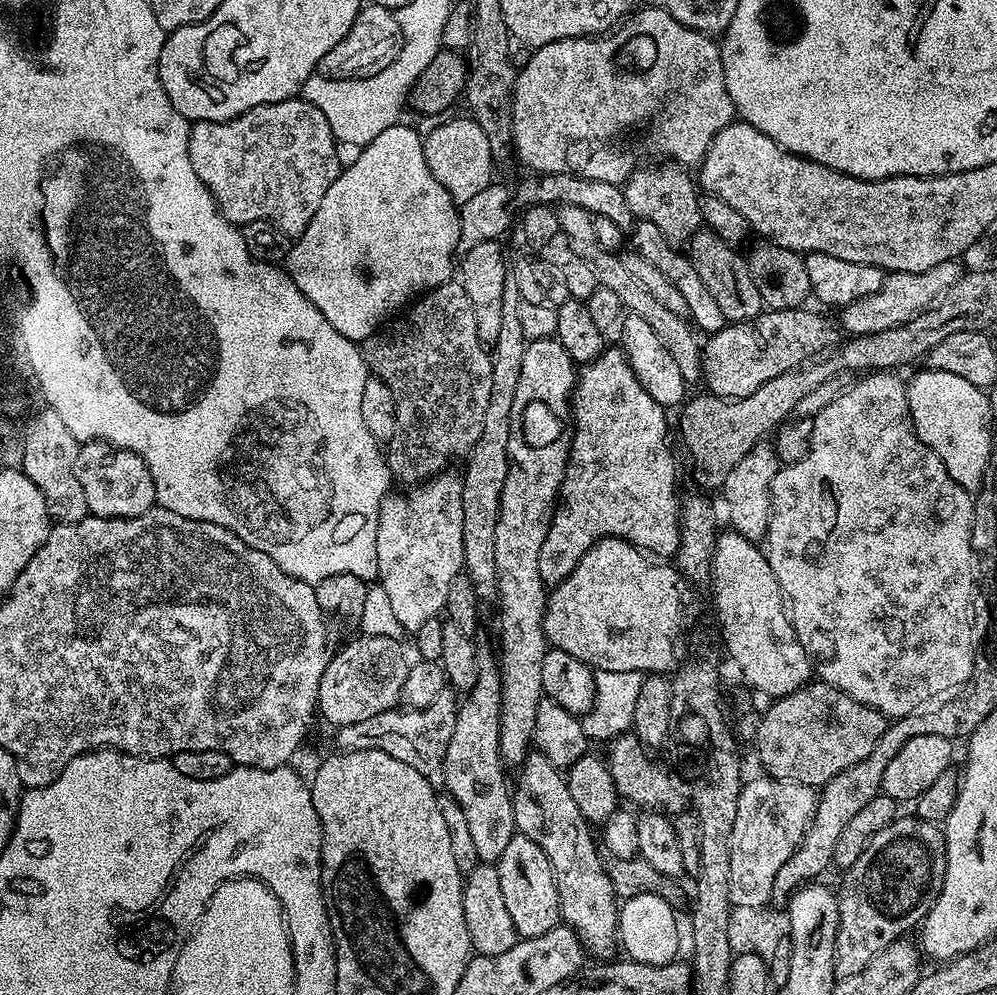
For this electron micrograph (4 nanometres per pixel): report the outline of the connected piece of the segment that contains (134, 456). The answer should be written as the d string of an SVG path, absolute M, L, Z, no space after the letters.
M102 440L81 443L76 473L82 490L86 490L86 506L91 515L125 520L146 514L156 504L152 475L137 452L109 451Z

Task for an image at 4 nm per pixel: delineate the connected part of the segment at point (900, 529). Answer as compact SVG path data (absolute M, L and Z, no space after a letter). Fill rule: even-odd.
M892 370L867 373L857 379L860 380L857 384L856 381L849 383L847 389L838 398L834 398L834 402L830 402L830 406L822 409L817 416L811 417L812 437L808 457L782 466L774 474L772 520L768 523L766 537L766 555L770 562L770 570L774 570L774 578L778 578L780 588L784 592L792 625L802 646L816 658L824 652L820 644L828 640L829 646L832 647L832 653L821 664L819 661L819 679L889 718L910 716L913 712L923 709L929 702L967 685L972 679L978 651L976 620L972 617L972 595L978 592L978 561L972 550L974 500L965 488L958 486L958 482L950 478L950 474L946 474L942 458L938 458L938 454L934 454L934 450L930 450L930 446L926 446L926 442L918 438L908 405L908 385L896 376L899 375Z

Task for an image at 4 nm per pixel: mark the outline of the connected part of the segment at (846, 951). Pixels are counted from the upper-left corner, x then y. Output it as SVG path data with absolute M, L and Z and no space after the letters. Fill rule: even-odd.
M915 814L897 815L890 821L862 850L862 858L854 862L843 873L844 885L838 888L840 902L840 921L838 922L838 934L836 935L836 967L837 977L858 974L862 966L866 966L886 946L901 939L908 931L915 929L927 916L928 911L934 906L938 894L942 890L942 882L946 874L946 846L944 834L939 823L931 820L921 820Z

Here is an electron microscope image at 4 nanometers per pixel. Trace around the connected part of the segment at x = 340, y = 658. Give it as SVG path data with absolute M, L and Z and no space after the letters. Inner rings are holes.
M363 634L357 635L357 640L352 640L340 653L333 655L328 661L326 670L322 674L320 679L320 698L318 701L318 712L322 717L325 716L326 719L332 723L332 726L339 726L341 724L353 724L354 722L366 722L366 718L374 718L374 714L382 714L383 712L391 713L392 708L395 704L399 705L401 703L400 691L402 690L402 682L406 682L406 674L408 673L408 665L410 663L409 657L404 657L404 652L400 647L402 647L401 641L395 640L394 638L374 638L373 636L365 636Z

